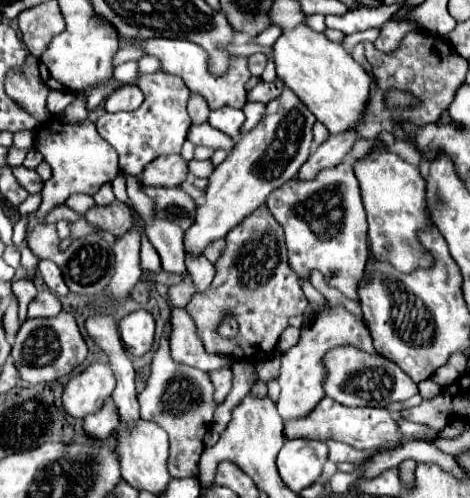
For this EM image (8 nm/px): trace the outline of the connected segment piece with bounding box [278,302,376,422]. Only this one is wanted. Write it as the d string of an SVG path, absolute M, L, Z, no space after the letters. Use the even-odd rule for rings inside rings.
M328 306L320 308L318 314L314 312L310 316L310 324L300 328L300 340L294 344L288 352L282 356L282 368L280 368L280 416L284 422L290 420L300 420L312 412L312 408L318 406L318 402L324 398L324 380L326 380L326 370L322 364L322 358L328 350L342 345L350 344L367 352L376 352L372 346L372 336L368 326L352 312L348 312L344 306Z

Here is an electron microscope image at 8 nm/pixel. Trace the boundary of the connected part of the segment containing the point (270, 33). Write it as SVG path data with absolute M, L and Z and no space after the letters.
M274 24L274 26L270 26L268 30L264 30L262 34L258 34L258 36L256 36L252 42L262 44L262 46L274 46L276 38L280 36L280 30L282 30L282 28L278 28L278 24Z

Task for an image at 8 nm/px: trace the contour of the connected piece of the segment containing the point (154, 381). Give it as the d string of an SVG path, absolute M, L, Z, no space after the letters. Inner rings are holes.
M166 322L160 336L160 346L154 352L150 376L144 392L138 396L140 416L144 420L156 422L170 436L170 460L168 470L174 478L198 478L198 460L204 450L204 434L212 426L212 416L216 410L214 384L210 376L198 368L182 366L170 356L170 334L172 324Z

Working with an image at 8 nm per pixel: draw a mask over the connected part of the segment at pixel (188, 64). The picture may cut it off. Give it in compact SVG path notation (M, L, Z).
M150 38L150 40L132 40L132 44L140 44L146 54L156 56L162 62L162 70L168 74L176 74L184 80L184 84L190 88L190 92L198 92L206 98L210 110L222 108L222 106L232 106L232 108L242 108L246 104L246 82L250 80L250 70L248 70L248 58L238 56L232 58L228 70L220 76L212 74L208 70L208 52L186 40L170 40L170 38Z

